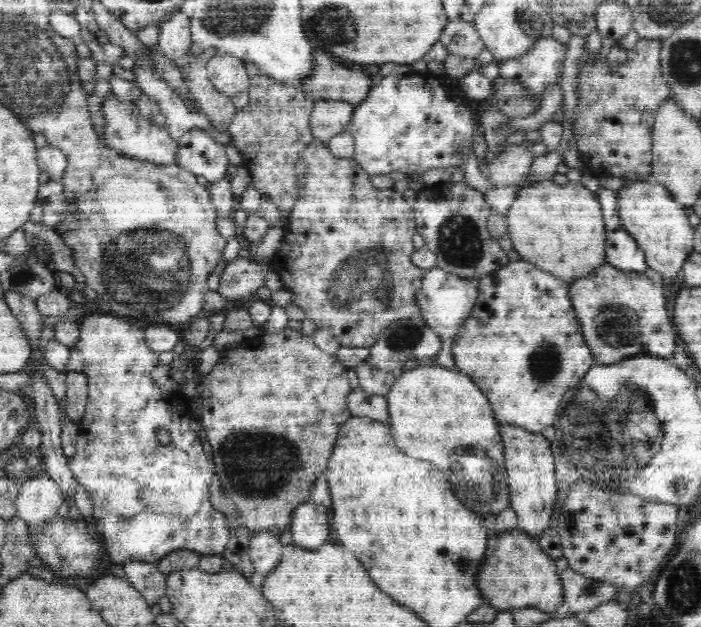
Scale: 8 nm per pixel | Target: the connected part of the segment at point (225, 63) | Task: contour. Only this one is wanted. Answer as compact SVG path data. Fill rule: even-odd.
M229 53L217 54L207 60L205 70L218 92L232 97L250 87L250 79L243 61Z

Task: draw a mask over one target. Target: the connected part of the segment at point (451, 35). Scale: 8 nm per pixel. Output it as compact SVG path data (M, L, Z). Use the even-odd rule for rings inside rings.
M448 21L439 42L446 47L449 54L462 58L478 58L485 49L476 27L473 23L464 21Z

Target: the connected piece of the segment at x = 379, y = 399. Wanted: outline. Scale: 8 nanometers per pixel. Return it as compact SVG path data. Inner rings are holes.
M359 386L348 394L347 405L351 416L389 422L388 403L385 396L370 394Z

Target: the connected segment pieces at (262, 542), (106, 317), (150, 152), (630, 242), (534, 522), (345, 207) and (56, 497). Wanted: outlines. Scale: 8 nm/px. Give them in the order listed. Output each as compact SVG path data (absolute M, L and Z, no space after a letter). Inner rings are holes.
M260 531L252 535L248 552L255 566L255 572L266 576L280 564L283 545L276 535L268 531Z
M110 311L102 314L90 314L77 318L80 324L80 334L78 334L78 342L74 348L70 348L68 366L66 371L74 371L84 373L89 376L88 404L84 416L78 423L80 436L76 440L76 454L68 461L70 470L74 473L77 482L84 486L93 504L93 516L95 534L100 538L103 546L103 554L112 560L114 564L123 564L128 561L157 563L164 556L176 549L188 549L203 555L222 555L229 538L232 536L228 529L227 518L221 512L214 510L209 499L208 484L214 476L214 466L212 466L212 454L204 454L204 442L200 442L200 438L196 436L196 431L190 429L190 417L192 415L192 404L182 396L182 391L169 392L157 386L151 378L151 370L158 365L158 352L154 352L148 348L145 341L144 330L132 326L130 320L126 320L124 316L113 314ZM164 428L168 432L168 442L164 444L158 440L158 430Z
M110 94L102 101L105 137L100 138L100 141L104 145L108 145L112 151L116 151L116 154L130 159L148 161L157 165L169 165L175 162L178 143L171 137L168 129L158 128L139 113L137 105L120 101L114 94Z
M622 228L608 232L605 263L619 270L640 273L649 268L645 253L638 247L634 237Z
M500 426L507 470L509 506L517 514L517 530L540 537L552 518L557 503L555 458L551 442L540 432L528 432L520 426Z
M314 138L314 140L300 152L294 170L298 177L299 184L298 199L294 208L290 211L291 214L287 224L288 228L284 230L285 235L283 236L282 246L272 259L274 270L278 273L285 290L291 292L293 296L292 304L298 306L306 314L308 320L314 320L317 328L331 332L341 346L371 347L392 322L406 320L414 315L421 315L416 296L420 293L423 286L421 282L428 270L419 268L419 266L416 266L411 260L412 254L418 250L414 247L412 240L412 236L417 232L412 206L406 203L403 194L398 193L393 188L380 190L372 186L369 174L353 157L336 158L327 147L327 143L320 142L317 138Z
M41 469L34 478L26 480L19 487L17 516L26 522L30 534L37 533L48 520L52 520L58 514L60 504L60 487Z

